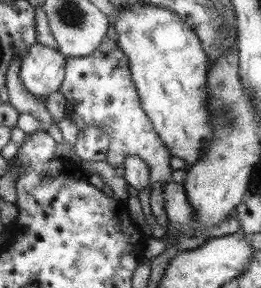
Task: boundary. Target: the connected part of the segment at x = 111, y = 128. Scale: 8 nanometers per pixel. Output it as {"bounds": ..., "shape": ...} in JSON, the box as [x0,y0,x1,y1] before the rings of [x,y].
{"bounds":[58,36,172,241],"shape":[[[105,36],[92,54],[83,57],[66,57],[64,80],[58,87],[58,92],[64,96],[64,116],[74,122],[78,132],[82,128],[94,126],[94,128],[100,127],[109,136],[105,161],[112,168],[122,166],[121,162],[126,156],[141,158],[142,162],[148,165],[147,185],[137,194],[137,197],[144,219],[151,228],[152,238],[160,241],[166,231],[154,222],[148,198],[155,182],[170,181],[172,170],[168,162],[171,156],[141,109],[139,96],[131,79],[128,59],[118,48],[117,43],[112,43]]]}

